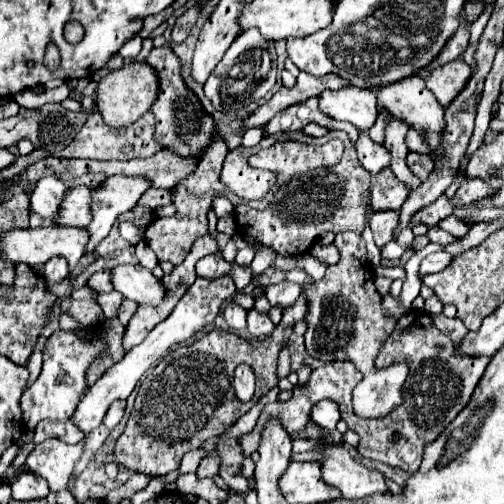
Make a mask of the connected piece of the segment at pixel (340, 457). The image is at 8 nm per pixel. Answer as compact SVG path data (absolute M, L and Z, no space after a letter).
M324 444L324 473L326 484L340 488L344 498L364 498L376 492L390 492L384 476L378 470L368 470L356 462L342 446Z

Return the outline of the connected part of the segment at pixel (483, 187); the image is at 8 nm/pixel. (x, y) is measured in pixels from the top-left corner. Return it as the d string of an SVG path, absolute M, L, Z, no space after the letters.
M464 180L456 192L456 200L460 200L462 204L472 204L476 200L480 200L480 196L490 196L494 190L488 184L482 184L482 180Z

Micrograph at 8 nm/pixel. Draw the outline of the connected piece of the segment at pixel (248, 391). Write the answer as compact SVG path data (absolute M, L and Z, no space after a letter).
M240 364L234 372L232 386L235 394L242 402L252 399L255 393L256 377L250 366Z

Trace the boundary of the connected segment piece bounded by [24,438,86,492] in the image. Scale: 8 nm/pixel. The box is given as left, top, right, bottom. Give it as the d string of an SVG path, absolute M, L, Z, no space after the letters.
M54 438L44 440L42 444L36 444L24 466L42 476L50 484L50 490L68 492L68 482L76 462L84 452L84 444L84 440L78 444L66 444Z

